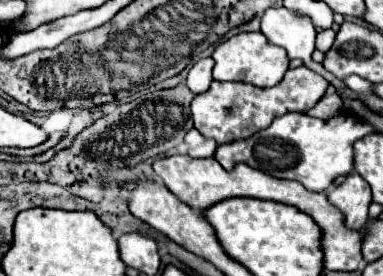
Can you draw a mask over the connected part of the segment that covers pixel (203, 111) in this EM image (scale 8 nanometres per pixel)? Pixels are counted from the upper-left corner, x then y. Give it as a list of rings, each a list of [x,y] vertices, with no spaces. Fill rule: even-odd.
[[[301,65],[297,69],[289,69],[285,73],[285,77],[273,87],[255,87],[249,83],[213,81],[213,85],[205,93],[195,95],[195,99],[191,101],[193,123],[195,123],[195,129],[201,131],[203,137],[215,139],[217,145],[233,143],[245,135],[243,133],[245,125],[253,125],[251,133],[255,133],[255,131],[269,127],[275,117],[281,117],[291,111],[303,111],[303,113],[309,111],[323,97],[327,85],[329,83],[325,77],[317,75],[315,71],[307,69],[305,65]]]

